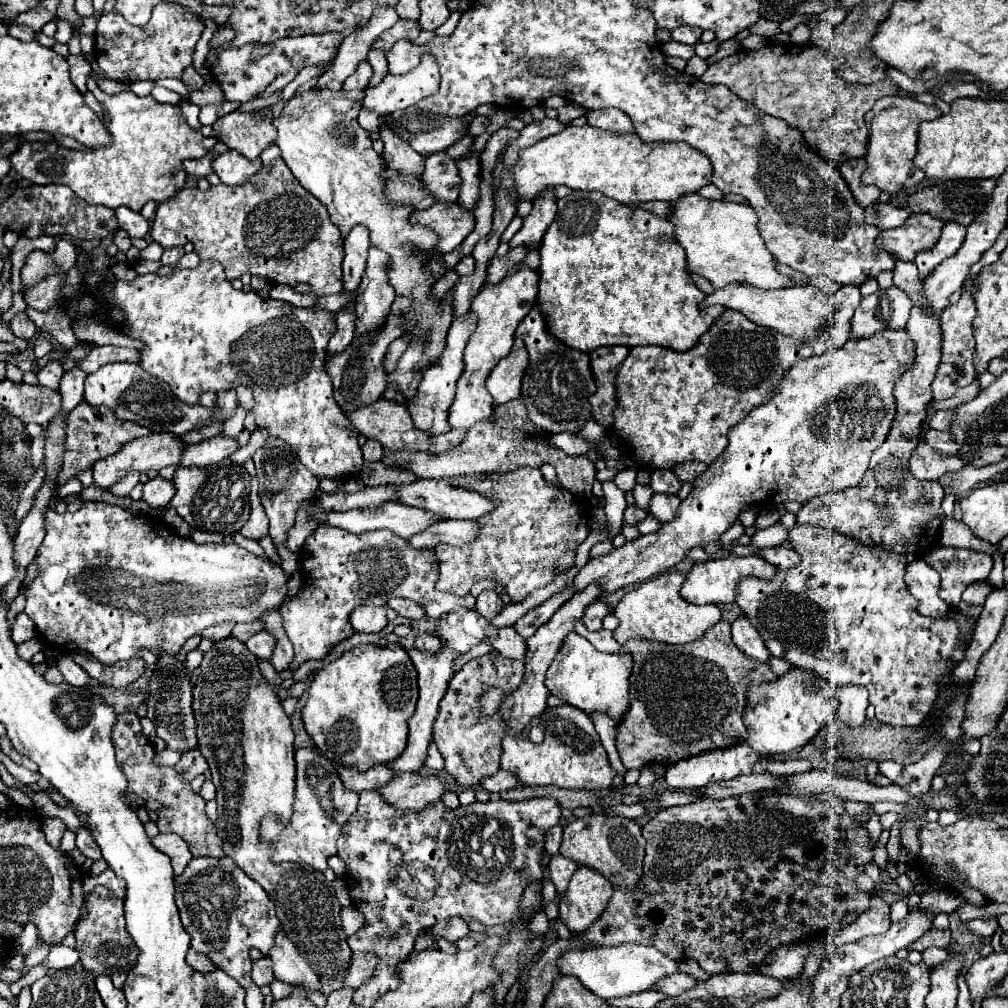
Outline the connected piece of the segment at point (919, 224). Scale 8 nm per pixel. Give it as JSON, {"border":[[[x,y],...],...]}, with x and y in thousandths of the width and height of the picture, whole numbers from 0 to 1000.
{"border":[[[903,213],[899,223],[875,229],[869,243],[881,251],[889,251],[889,255],[897,255],[897,259],[907,259],[911,249],[925,247],[925,243],[929,243],[935,225],[937,219],[927,217],[925,213]]]}

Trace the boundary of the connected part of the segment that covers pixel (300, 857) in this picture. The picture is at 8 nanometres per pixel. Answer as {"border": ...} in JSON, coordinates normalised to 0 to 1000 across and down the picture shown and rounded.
{"border":[[[313,743],[294,745],[294,793],[290,799],[290,811],[286,818],[276,814],[274,807],[266,807],[258,814],[258,832],[270,834],[270,856],[290,854],[308,858],[313,864],[321,864],[323,852],[333,846],[333,832],[337,830],[339,818],[353,805],[353,789],[337,779],[331,759]]]}

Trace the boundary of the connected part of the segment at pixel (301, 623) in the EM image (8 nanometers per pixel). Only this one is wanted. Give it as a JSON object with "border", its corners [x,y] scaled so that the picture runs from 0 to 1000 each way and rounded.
{"border":[[[315,521],[315,525],[304,533],[298,547],[302,580],[300,584],[280,600],[280,622],[292,640],[290,664],[308,654],[321,654],[325,646],[337,636],[345,634],[351,624],[345,620],[345,612],[355,600],[383,600],[391,592],[409,594],[423,604],[425,612],[438,612],[452,602],[470,604],[472,594],[468,590],[452,592],[437,588],[433,584],[435,555],[431,545],[411,545],[403,535],[389,527],[365,527],[351,531],[337,523]]]}

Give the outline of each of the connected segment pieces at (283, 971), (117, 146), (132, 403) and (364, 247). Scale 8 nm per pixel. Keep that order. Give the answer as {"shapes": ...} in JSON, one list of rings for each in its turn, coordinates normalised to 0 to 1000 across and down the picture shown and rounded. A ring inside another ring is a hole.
{"shapes":[[[[280,920],[274,924],[274,936],[266,943],[266,949],[272,955],[272,969],[274,971],[288,975],[288,977],[300,977],[308,983],[313,981],[315,967],[310,963],[310,959],[298,947],[294,938],[282,928]]],[[[91,86],[93,96],[103,108],[105,124],[111,132],[113,142],[103,148],[93,150],[58,150],[56,140],[34,140],[24,142],[12,156],[10,162],[14,170],[36,182],[60,182],[67,184],[79,197],[105,205],[125,203],[131,209],[139,209],[147,199],[161,201],[175,193],[183,186],[185,170],[181,160],[202,156],[212,144],[212,136],[202,136],[198,130],[190,128],[179,104],[157,102],[151,94],[137,96],[131,90],[121,90],[117,94],[105,94],[97,86]]],[[[107,360],[107,362],[99,364],[95,370],[89,370],[85,374],[85,382],[83,382],[83,398],[93,404],[105,402],[105,404],[113,406],[119,416],[135,418],[139,422],[145,422],[151,428],[167,428],[173,432],[192,428],[192,426],[200,424],[202,418],[208,418],[208,416],[224,418],[226,414],[232,412],[234,402],[236,402],[234,388],[216,388],[212,406],[181,400],[171,390],[167,380],[145,370],[137,360]],[[214,408],[216,408],[216,412],[214,412]]],[[[353,223],[347,233],[341,239],[341,289],[353,293],[361,267],[363,267],[363,257],[365,257],[365,245],[367,245],[367,237],[365,237],[365,227],[361,227],[359,223]]]]}

